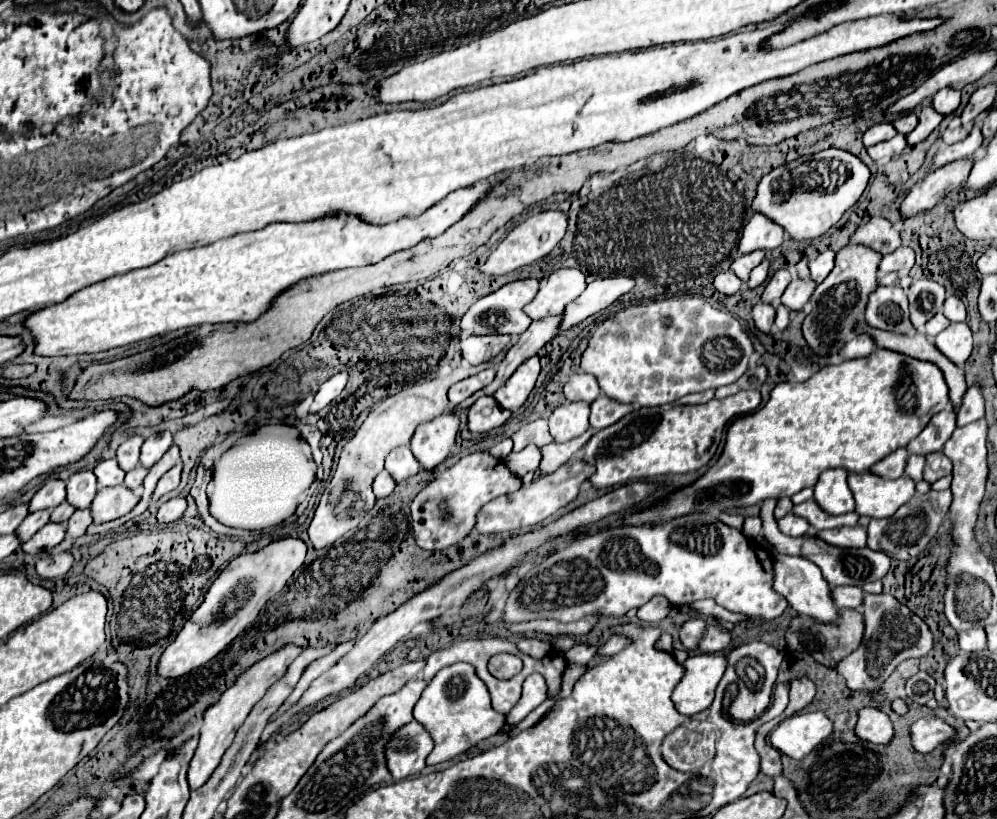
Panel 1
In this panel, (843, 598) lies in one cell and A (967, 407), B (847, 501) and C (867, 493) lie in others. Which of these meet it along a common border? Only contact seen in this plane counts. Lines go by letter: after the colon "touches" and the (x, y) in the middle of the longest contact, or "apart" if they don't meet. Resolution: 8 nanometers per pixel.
A: apart
B: apart
C: apart

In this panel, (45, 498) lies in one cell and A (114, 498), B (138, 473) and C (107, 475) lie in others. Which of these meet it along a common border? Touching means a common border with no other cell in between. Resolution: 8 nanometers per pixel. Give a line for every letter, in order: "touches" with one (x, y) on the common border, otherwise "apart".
A: apart
B: apart
C: apart

